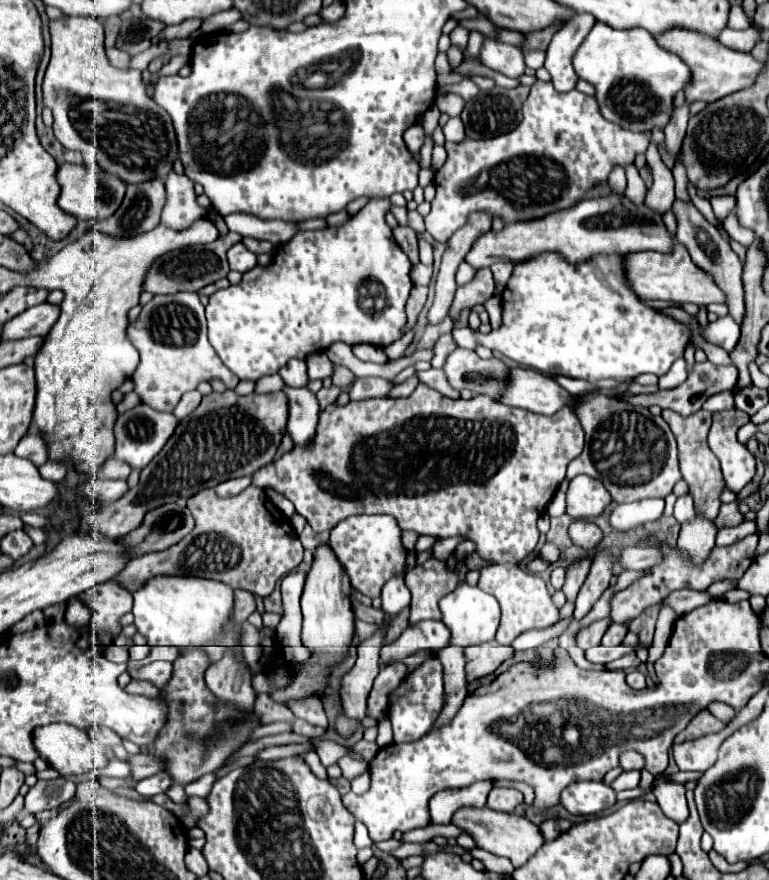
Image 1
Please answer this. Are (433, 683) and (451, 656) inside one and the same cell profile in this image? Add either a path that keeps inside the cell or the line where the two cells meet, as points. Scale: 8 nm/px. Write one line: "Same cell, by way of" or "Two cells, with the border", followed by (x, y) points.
Two cells, with the border (434, 727), (435, 722), (438, 720), (439, 714), (443, 711), (445, 695), (443, 665), (441, 664), (440, 658), (436, 654)

